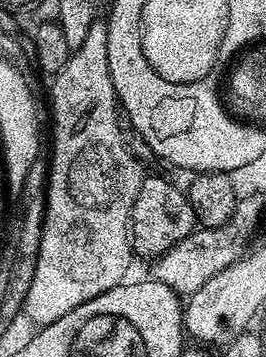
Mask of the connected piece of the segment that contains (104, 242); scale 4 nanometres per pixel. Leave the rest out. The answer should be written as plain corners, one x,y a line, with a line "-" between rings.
96,21
90,27
90,32
83,40
83,45
77,51
70,54
65,68
58,75
52,76
53,83
53,161
48,164
48,186
45,192
45,224
41,227
41,244
39,245
39,257
35,265
35,277
31,281
31,289
27,289
24,313
36,324
38,328
51,325
59,321
71,309
83,305
88,299
94,299
103,294
107,289
116,287
118,283
126,278
125,270
129,267
129,255
134,254
129,229
129,214
133,208
135,197
141,188
141,182
145,180
146,168
141,168
141,163
129,152
125,139
121,136
121,127
117,124
119,119
119,104
117,94
111,81
111,73
107,65
107,26
104,22

